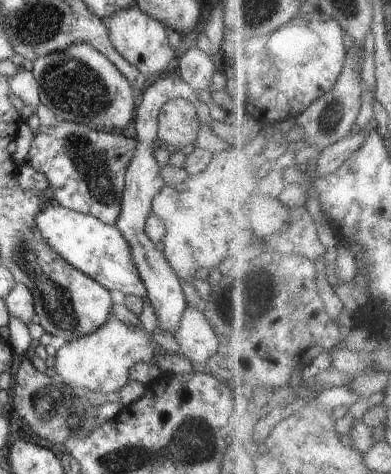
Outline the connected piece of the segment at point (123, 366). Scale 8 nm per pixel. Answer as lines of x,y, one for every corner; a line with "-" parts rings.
112,314
102,326
65,343
57,350
55,380
69,384
81,395
87,391
119,391
129,381
129,372
133,364
156,363
151,337
144,327
126,324

